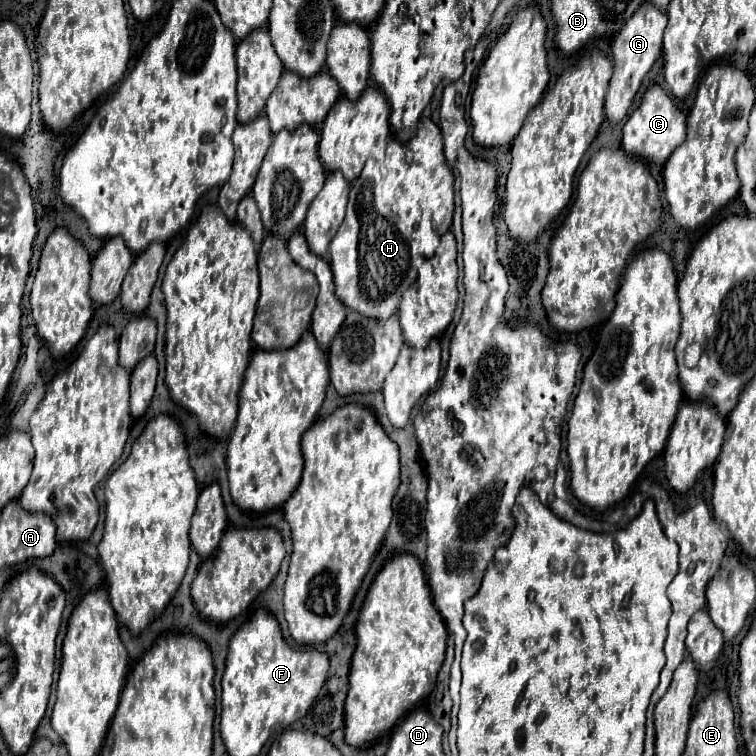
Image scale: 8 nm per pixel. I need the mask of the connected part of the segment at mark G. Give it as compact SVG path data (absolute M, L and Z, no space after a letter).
M645 2L633 14L633 18L629 18L625 22L625 28L621 28L621 32L615 36L613 46L611 46L615 70L613 70L613 78L609 82L609 90L607 90L607 96L605 96L605 120L611 128L617 126L627 116L627 112L633 104L633 98L641 88L641 82L643 82L645 74L655 64L655 60L657 60L657 56L663 48L665 26L667 26L667 14L661 12L659 8L655 8L653 4Z

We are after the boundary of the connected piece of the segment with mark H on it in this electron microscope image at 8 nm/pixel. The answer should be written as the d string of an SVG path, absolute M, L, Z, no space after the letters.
M423 120L419 132L409 144L401 144L397 138L391 138L387 144L387 156L381 162L369 160L361 178L351 184L349 206L343 226L331 242L331 270L335 278L337 298L351 310L363 314L365 318L383 322L399 310L401 294L417 280L417 266L423 254L423 238L441 238L451 228L453 210L455 210L455 190L453 190L453 172L445 162L441 130L433 120Z

